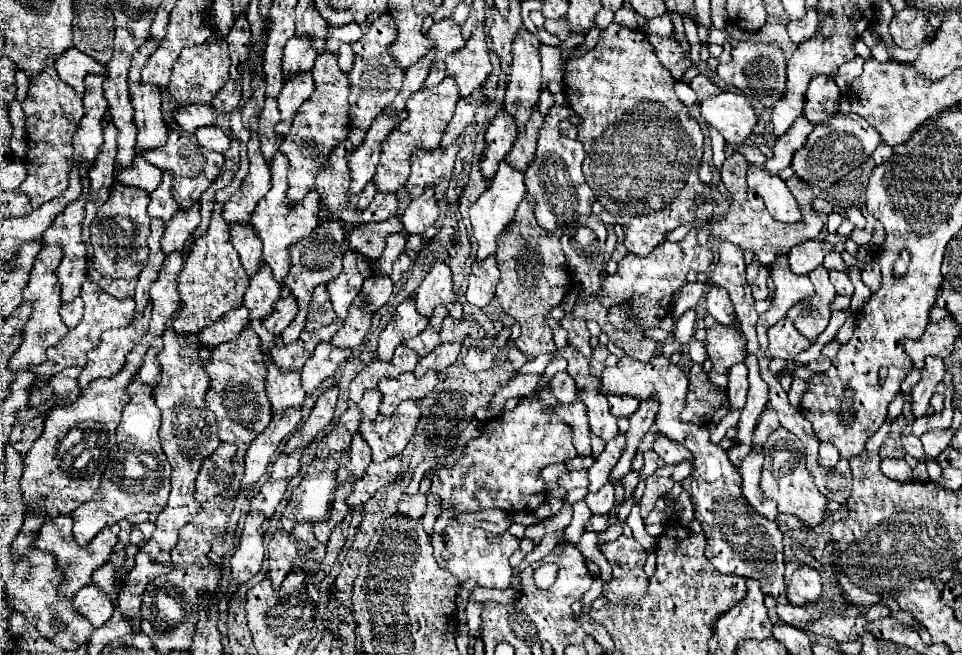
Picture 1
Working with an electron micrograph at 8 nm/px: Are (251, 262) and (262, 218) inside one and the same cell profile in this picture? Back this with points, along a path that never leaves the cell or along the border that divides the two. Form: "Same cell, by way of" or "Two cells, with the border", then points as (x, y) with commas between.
Two cells, with the border (250, 224), (253, 225), (253, 228), (255, 228), (255, 230), (257, 231), (257, 236), (259, 236), (259, 238), (261, 239), (264, 263)

